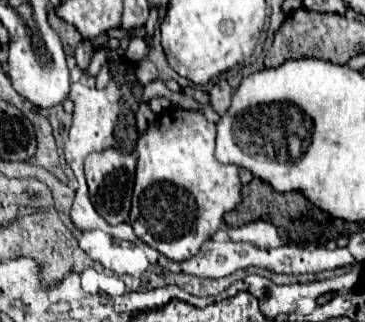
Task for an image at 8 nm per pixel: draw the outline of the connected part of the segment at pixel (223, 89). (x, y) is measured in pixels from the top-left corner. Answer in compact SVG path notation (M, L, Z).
M221 80L221 82L217 82L217 84L209 90L209 96L211 96L211 106L215 108L215 112L223 116L223 114L227 112L229 104L231 104L233 90L231 90L231 86L229 86L225 80Z

